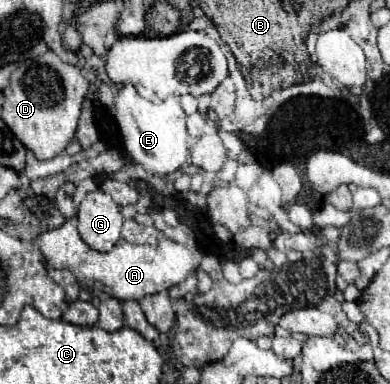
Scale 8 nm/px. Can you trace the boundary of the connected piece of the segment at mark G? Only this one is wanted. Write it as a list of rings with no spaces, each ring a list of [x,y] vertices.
[[[103,191],[87,193],[77,211],[81,239],[97,251],[111,251],[121,237],[123,215],[111,195]]]

